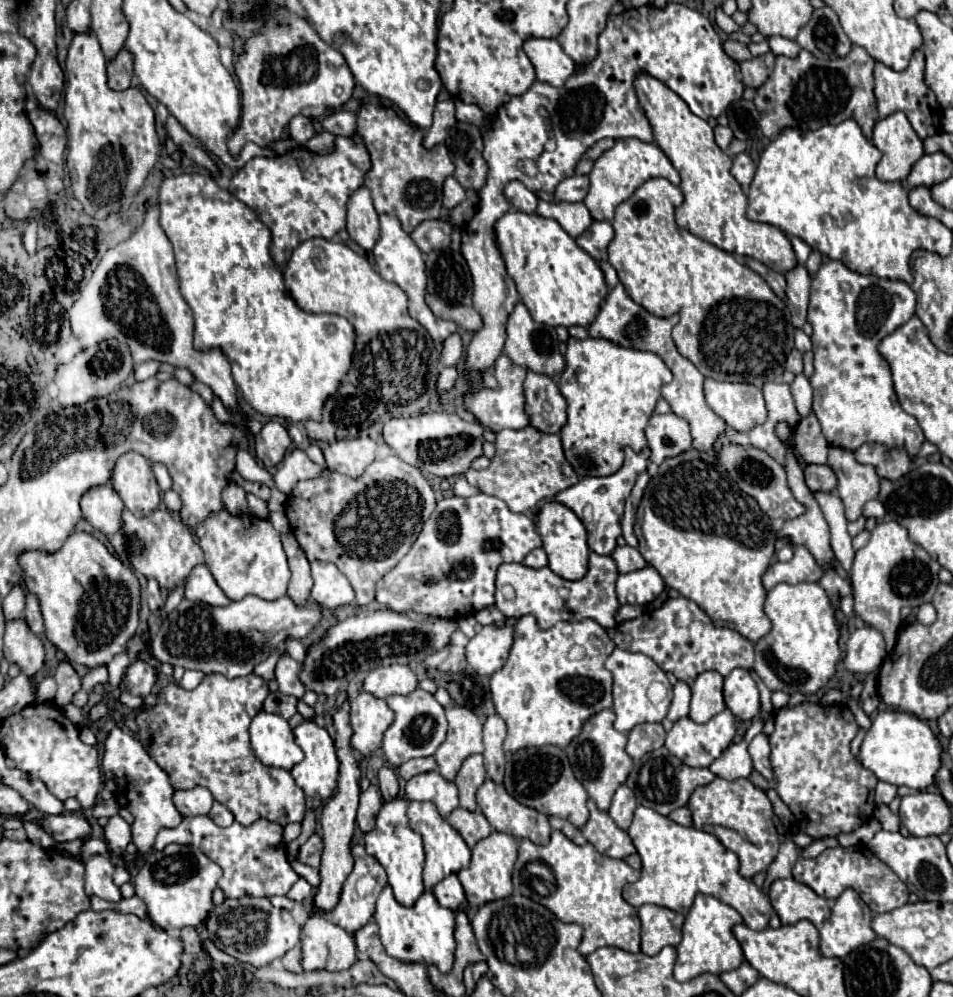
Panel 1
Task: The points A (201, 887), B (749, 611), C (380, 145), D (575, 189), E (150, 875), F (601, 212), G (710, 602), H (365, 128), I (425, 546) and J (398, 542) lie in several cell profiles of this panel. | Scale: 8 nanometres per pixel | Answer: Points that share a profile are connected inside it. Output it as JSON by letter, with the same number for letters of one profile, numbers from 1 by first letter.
{"A":1,"B":2,"C":3,"D":4,"E":1,"F":5,"G":2,"H":3,"I":6,"J":7}

